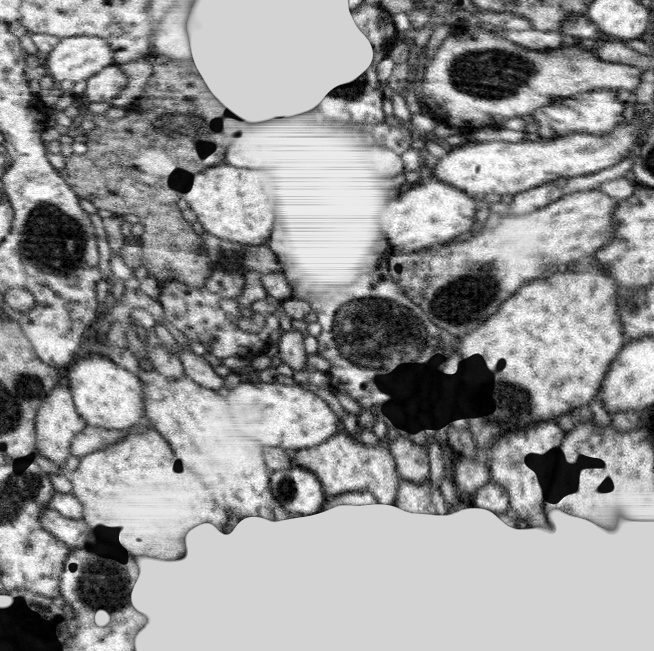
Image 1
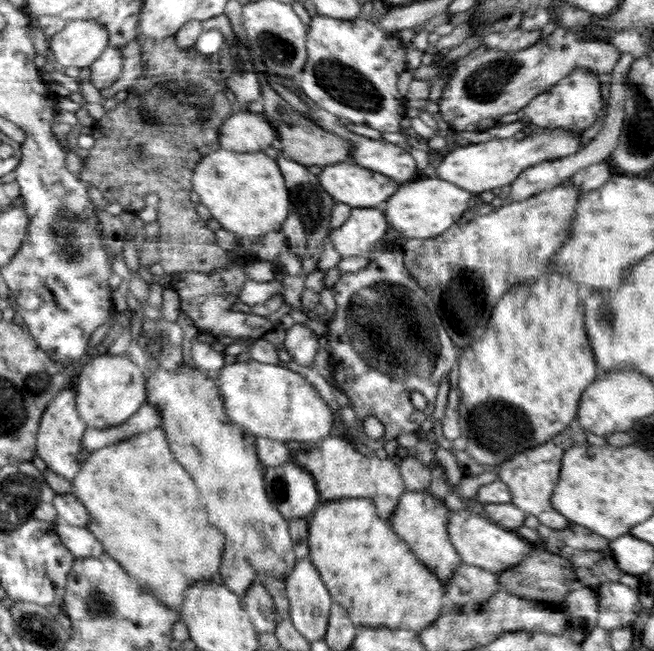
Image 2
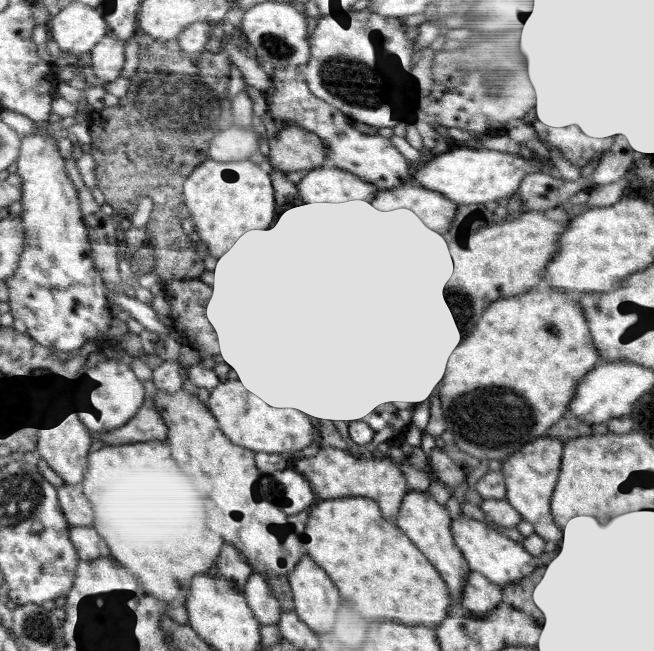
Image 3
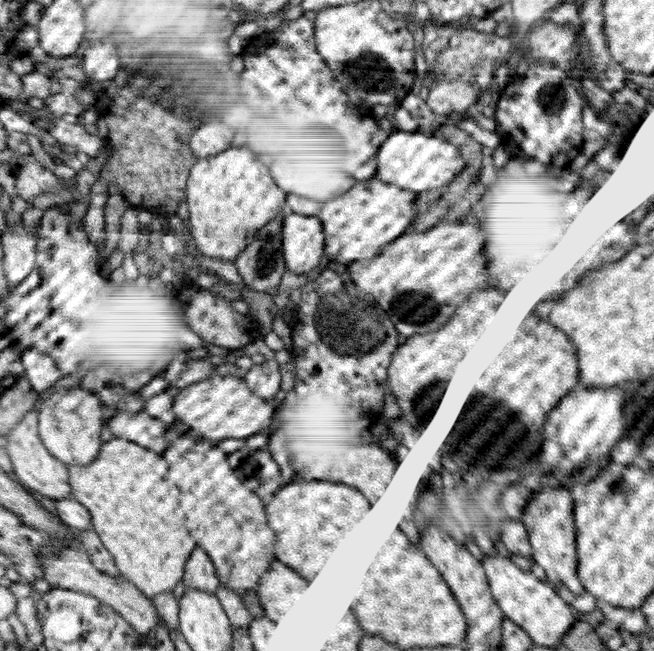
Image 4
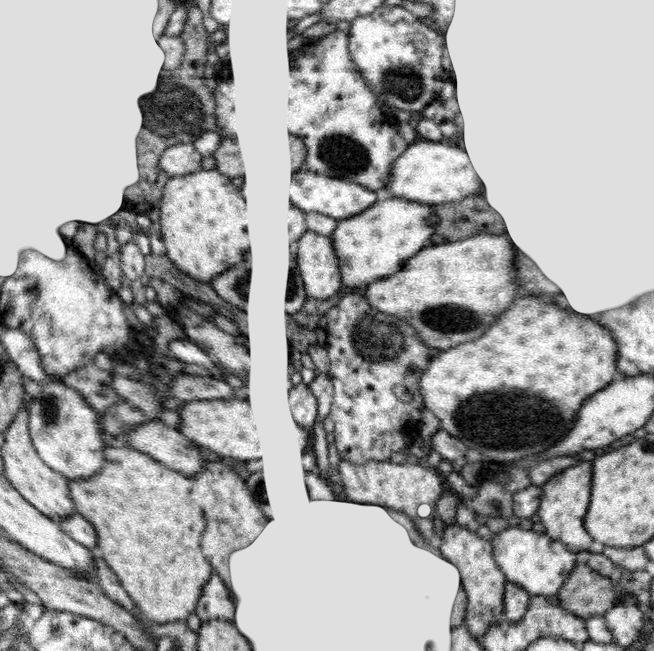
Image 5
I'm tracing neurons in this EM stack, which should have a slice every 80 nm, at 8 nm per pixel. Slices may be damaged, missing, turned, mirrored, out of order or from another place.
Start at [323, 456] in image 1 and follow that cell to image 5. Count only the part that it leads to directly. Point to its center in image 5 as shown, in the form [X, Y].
[409, 488]

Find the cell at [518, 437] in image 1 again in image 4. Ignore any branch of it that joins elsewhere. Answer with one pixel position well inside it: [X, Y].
[550, 531]

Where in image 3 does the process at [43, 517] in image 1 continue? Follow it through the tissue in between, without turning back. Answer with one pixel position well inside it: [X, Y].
[87, 542]

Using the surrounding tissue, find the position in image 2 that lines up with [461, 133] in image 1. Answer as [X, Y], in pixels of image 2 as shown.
[468, 137]

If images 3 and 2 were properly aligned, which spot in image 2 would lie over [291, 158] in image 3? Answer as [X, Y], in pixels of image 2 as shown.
[299, 153]

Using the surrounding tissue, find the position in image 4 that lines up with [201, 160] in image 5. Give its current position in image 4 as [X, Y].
[227, 141]

